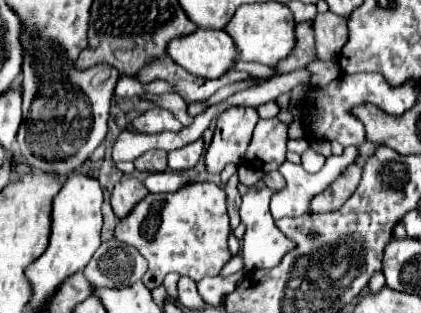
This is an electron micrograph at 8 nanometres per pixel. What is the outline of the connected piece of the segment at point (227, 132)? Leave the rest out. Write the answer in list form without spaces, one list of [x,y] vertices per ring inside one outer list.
[[[252,107],[228,109],[218,115],[212,143],[204,155],[210,173],[222,173],[228,163],[242,163],[248,141],[258,123],[258,113]]]

